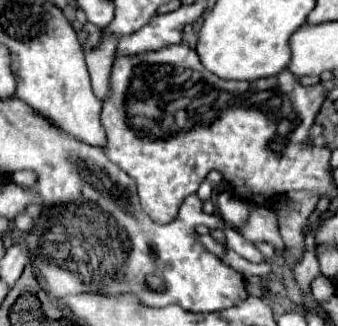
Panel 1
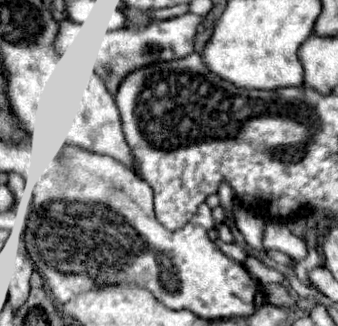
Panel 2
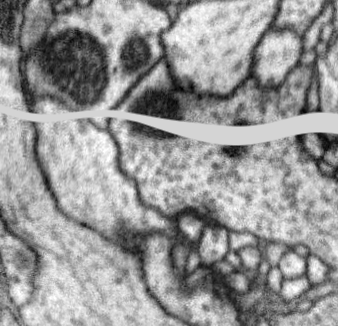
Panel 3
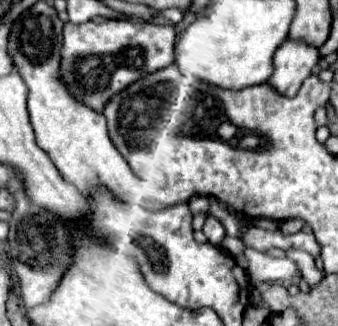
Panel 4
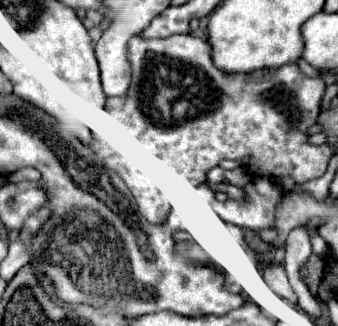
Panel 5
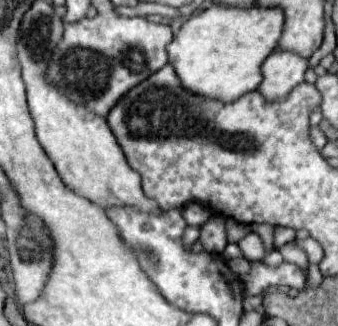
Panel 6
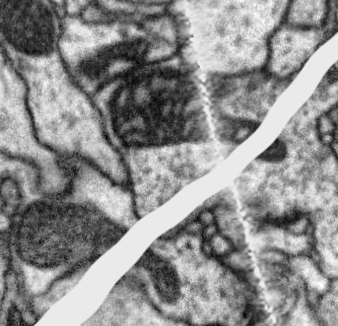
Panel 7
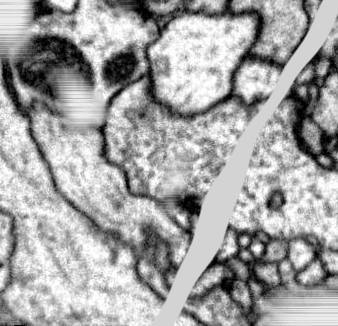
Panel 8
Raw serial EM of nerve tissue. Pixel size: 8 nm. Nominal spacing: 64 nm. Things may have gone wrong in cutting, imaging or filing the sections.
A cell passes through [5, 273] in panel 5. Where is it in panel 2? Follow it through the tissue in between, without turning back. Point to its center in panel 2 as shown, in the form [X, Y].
[20, 267]

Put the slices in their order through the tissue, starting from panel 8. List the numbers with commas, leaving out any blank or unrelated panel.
8, 3, 6, 4, 7, 2, 1, 5

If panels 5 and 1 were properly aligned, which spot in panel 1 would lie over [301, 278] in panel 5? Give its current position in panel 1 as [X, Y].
[297, 282]

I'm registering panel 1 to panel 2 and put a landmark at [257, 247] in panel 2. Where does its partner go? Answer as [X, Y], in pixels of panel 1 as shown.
[246, 243]

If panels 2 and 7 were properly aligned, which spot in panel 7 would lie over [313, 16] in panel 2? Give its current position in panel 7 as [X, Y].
[292, 0]

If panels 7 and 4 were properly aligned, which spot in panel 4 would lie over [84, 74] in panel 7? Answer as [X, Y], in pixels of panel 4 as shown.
[88, 80]

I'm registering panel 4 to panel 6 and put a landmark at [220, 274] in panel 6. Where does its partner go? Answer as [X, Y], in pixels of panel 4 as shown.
[222, 270]

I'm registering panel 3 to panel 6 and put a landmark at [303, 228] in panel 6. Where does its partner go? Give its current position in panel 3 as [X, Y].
[301, 241]

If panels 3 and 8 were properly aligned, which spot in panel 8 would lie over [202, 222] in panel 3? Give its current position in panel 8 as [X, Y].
[190, 207]

